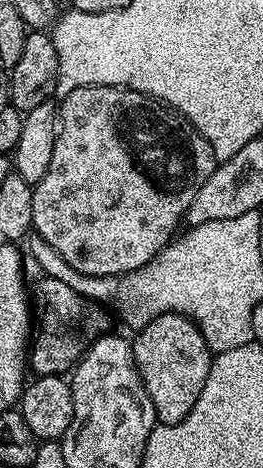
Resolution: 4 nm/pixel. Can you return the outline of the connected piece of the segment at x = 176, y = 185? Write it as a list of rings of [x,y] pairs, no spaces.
[[[88,85],[75,87],[75,91],[64,94],[60,100],[55,151],[51,151],[51,167],[47,167],[47,175],[43,175],[43,179],[39,179],[39,183],[33,186],[32,232],[51,247],[55,247],[55,251],[59,251],[59,255],[63,255],[63,259],[67,259],[67,263],[71,263],[75,271],[83,271],[83,275],[119,277],[123,273],[135,271],[152,261],[170,241],[174,240],[178,232],[177,224],[186,220],[191,203],[199,195],[199,187],[203,187],[203,183],[211,179],[214,169],[217,168],[219,164],[217,156],[211,151],[207,139],[203,139],[197,128],[185,120],[176,109],[170,109],[168,105],[142,93],[136,93],[133,89],[122,89],[119,85]]]

